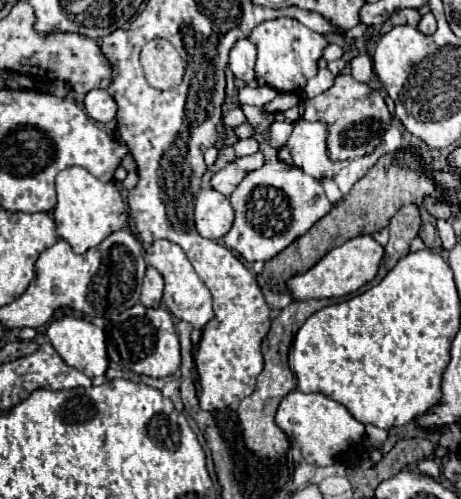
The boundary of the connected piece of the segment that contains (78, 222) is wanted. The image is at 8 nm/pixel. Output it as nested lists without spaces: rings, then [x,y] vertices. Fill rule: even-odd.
[[[80,166],[62,170],[56,176],[58,204],[54,208],[56,232],[64,238],[76,254],[84,254],[88,248],[98,246],[106,236],[120,230],[126,224],[126,204],[114,186],[114,182],[102,182]]]

